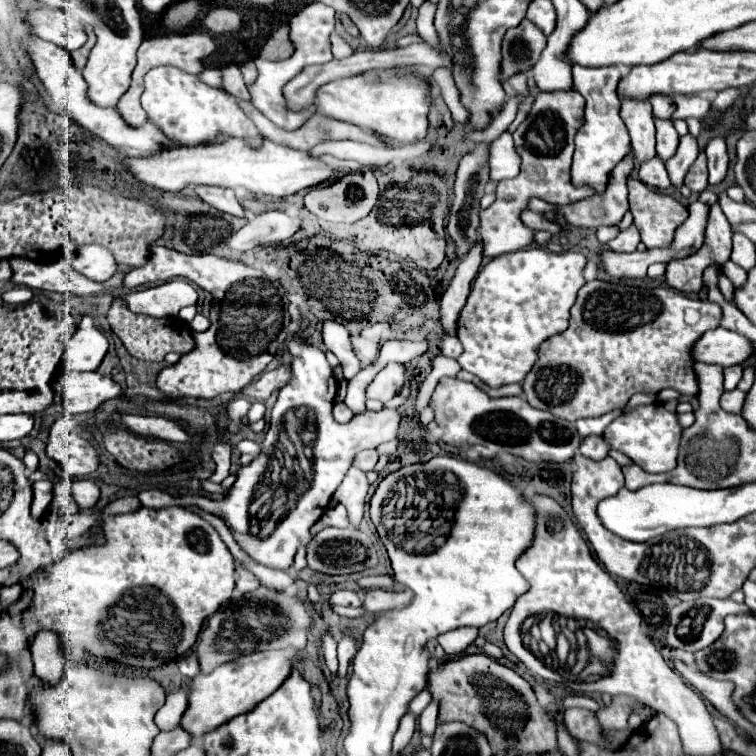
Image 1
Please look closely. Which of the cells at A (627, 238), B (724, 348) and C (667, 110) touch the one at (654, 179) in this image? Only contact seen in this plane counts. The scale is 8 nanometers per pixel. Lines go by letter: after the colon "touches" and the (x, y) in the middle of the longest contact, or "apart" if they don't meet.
A: apart
B: apart
C: apart

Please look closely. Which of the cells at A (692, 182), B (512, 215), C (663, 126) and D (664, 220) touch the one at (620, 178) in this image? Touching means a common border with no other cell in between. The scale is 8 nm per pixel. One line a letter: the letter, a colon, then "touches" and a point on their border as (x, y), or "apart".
A: apart
B: touches (574, 201)
C: apart
D: touches (628, 192)

